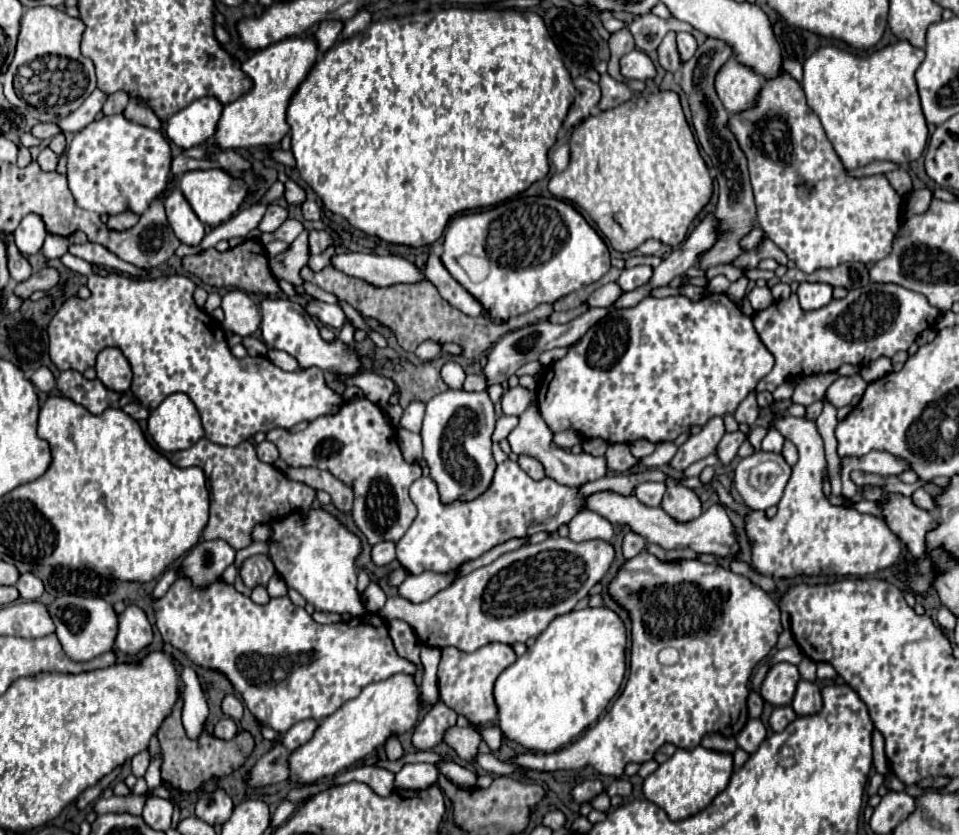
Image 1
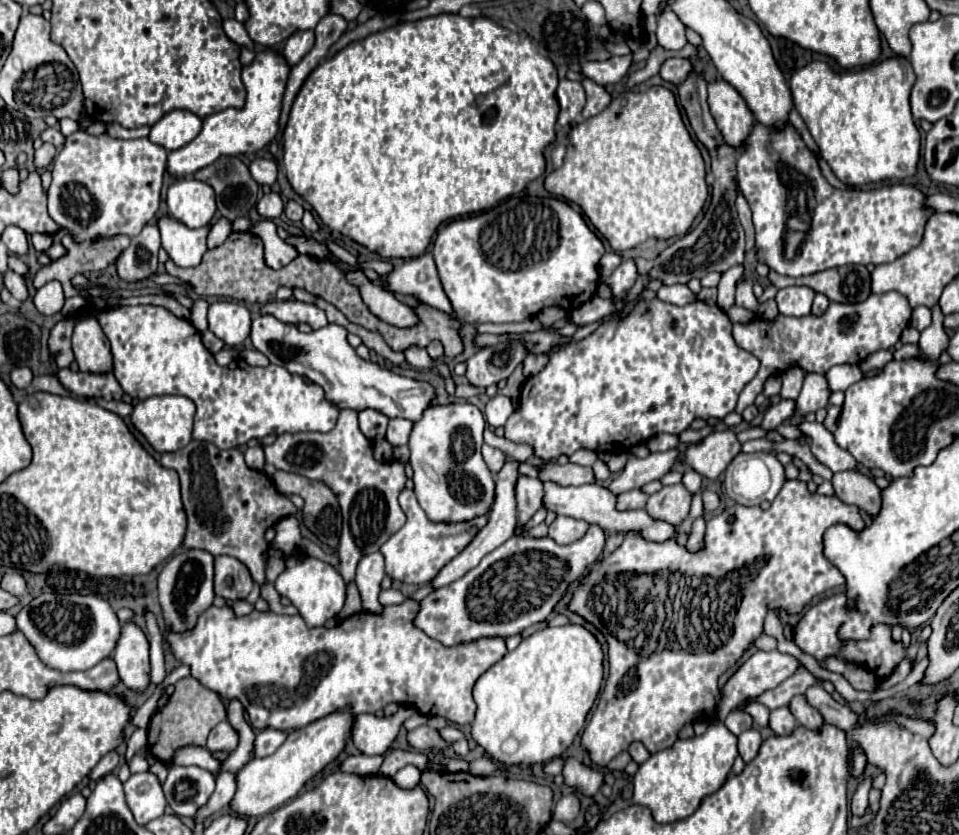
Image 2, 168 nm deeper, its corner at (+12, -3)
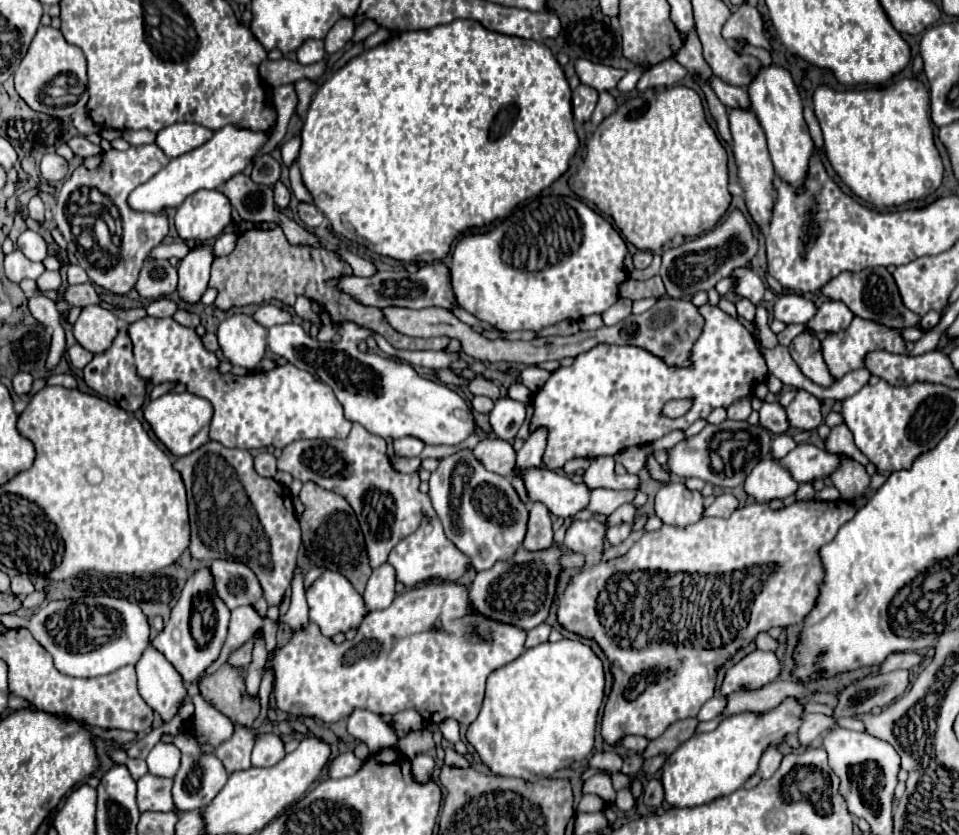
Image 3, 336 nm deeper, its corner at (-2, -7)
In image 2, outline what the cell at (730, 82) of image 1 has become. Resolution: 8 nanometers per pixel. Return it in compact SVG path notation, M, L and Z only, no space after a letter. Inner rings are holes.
M722 79L712 81L708 85L708 105L724 143L740 153L742 143L746 143L746 135L750 135L754 125L752 111L744 103L742 95Z

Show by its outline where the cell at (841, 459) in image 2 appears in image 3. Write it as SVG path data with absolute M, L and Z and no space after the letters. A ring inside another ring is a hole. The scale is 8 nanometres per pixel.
M800 443L796 451L790 451L784 459L780 459L780 463L790 469L798 483L806 483L832 475L842 465L842 457L810 443Z

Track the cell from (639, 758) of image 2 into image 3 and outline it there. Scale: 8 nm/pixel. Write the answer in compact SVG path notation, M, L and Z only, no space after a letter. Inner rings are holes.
M630 735L630 737L626 737L626 739L622 741L622 745L624 745L626 749L630 749L630 751L640 753L640 751L644 751L644 749L646 749L648 741L646 741L644 737L634 737L634 735Z

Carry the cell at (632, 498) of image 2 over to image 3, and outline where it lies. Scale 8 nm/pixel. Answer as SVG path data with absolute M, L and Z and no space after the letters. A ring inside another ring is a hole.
M626 503L622 507L618 507L612 515L610 515L610 525L620 525L620 523L632 523L638 515L638 507L634 503Z

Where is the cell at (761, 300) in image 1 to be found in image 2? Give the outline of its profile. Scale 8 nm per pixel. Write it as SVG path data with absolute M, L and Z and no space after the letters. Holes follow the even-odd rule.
M740 281L738 287L736 287L736 305L740 307L746 307L750 311L758 311L758 301L752 293L752 283L750 281Z

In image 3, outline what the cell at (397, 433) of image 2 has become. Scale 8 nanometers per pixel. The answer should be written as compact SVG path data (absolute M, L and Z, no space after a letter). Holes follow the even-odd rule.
M400 437L394 441L394 453L400 457L418 457L424 449L424 443L416 437Z

